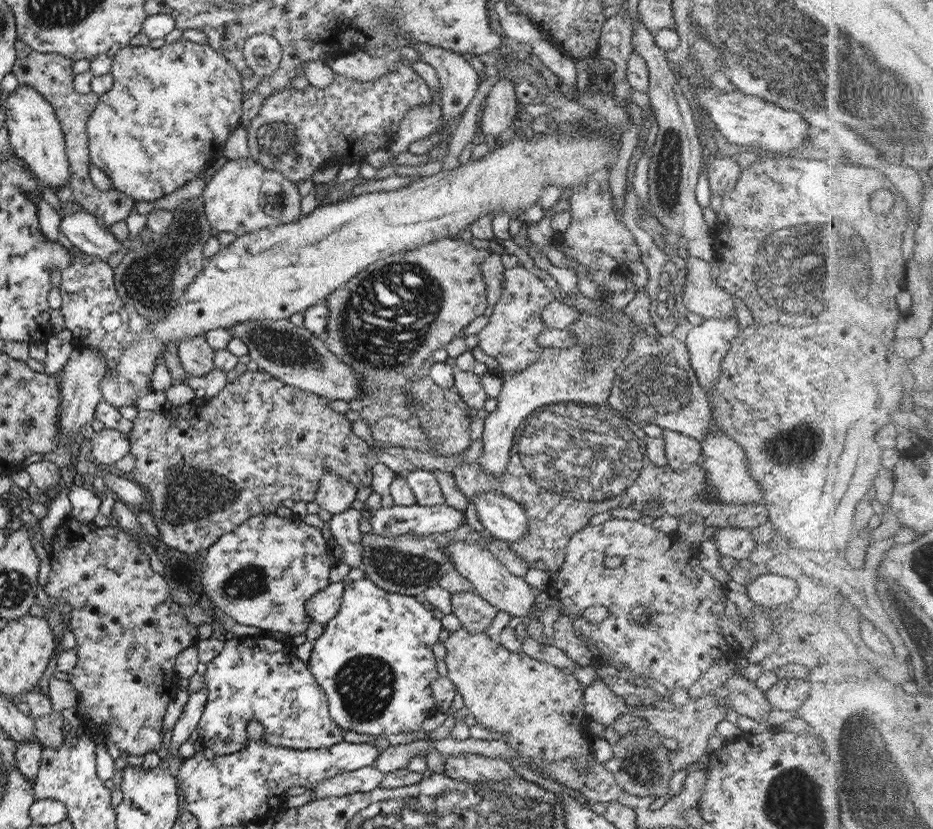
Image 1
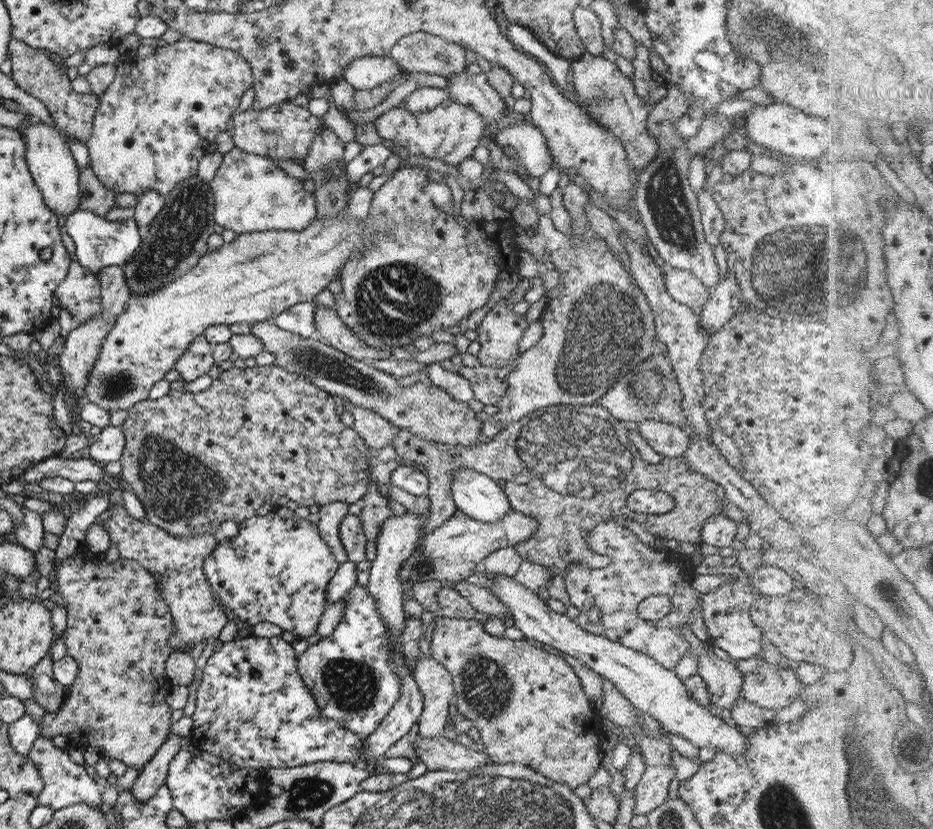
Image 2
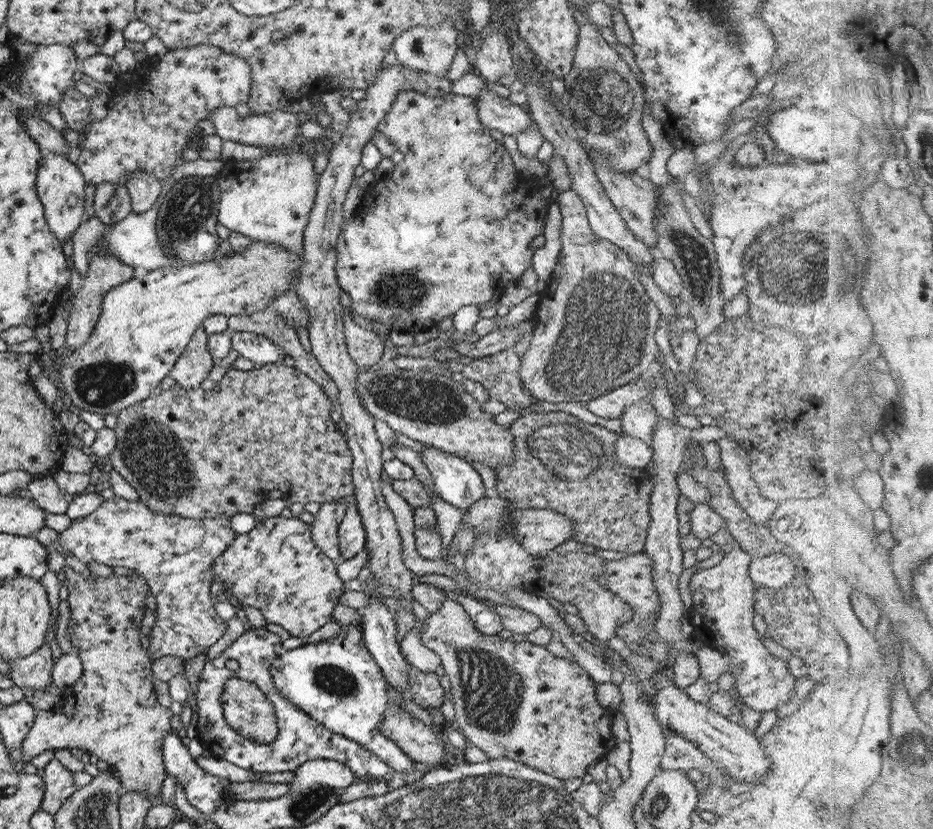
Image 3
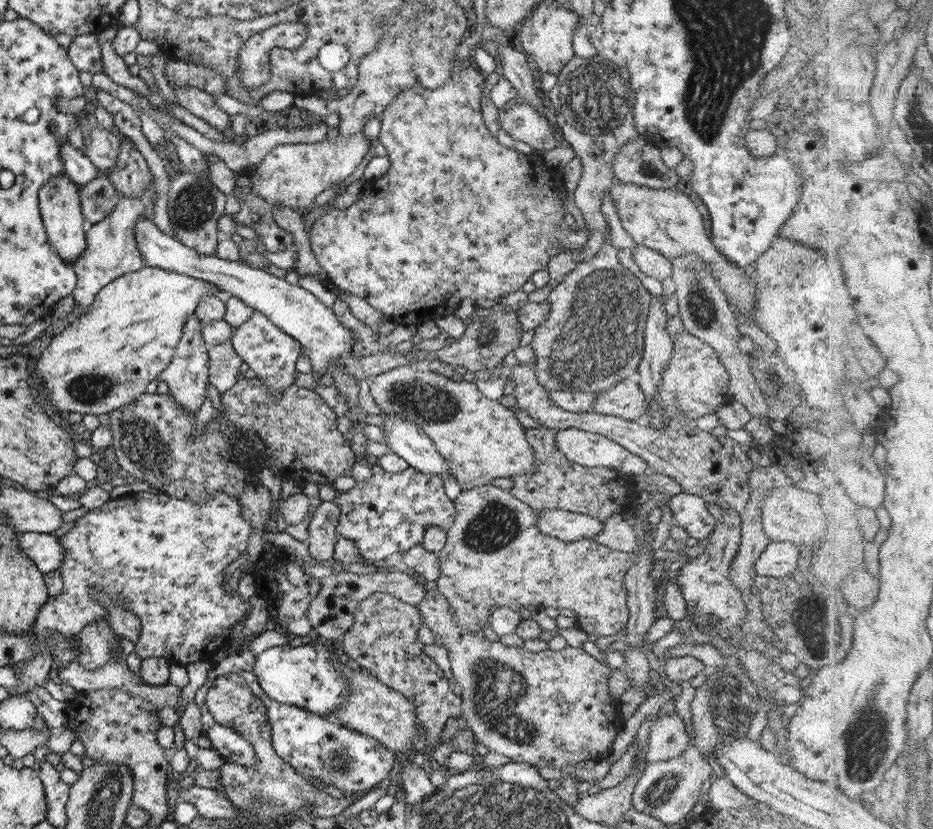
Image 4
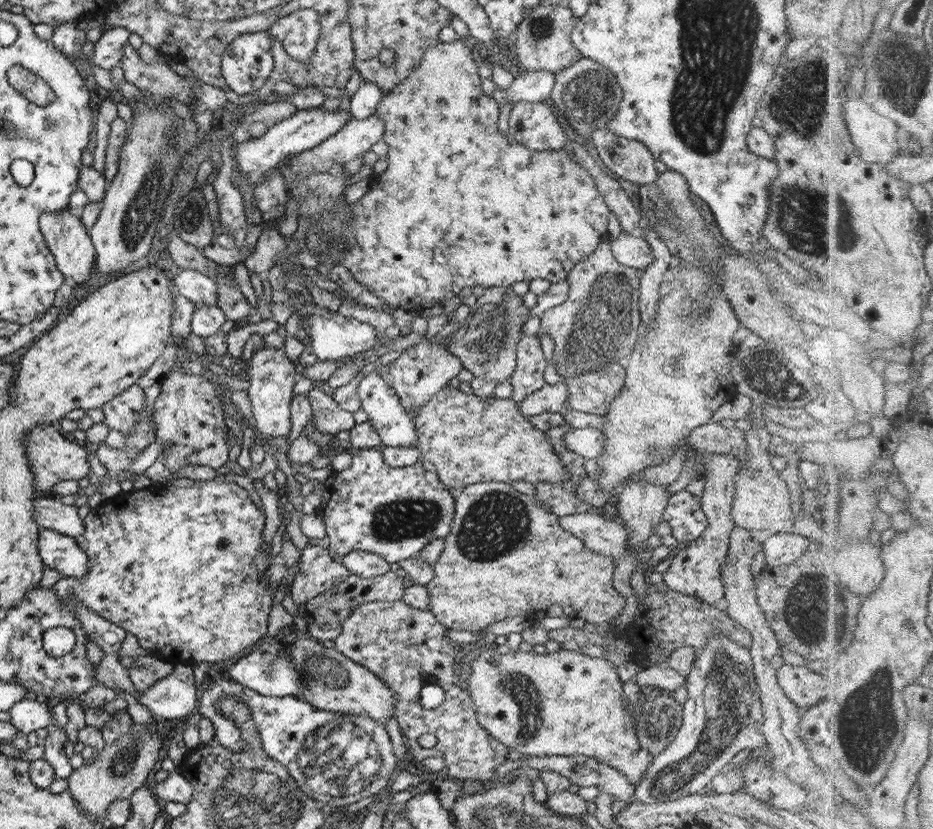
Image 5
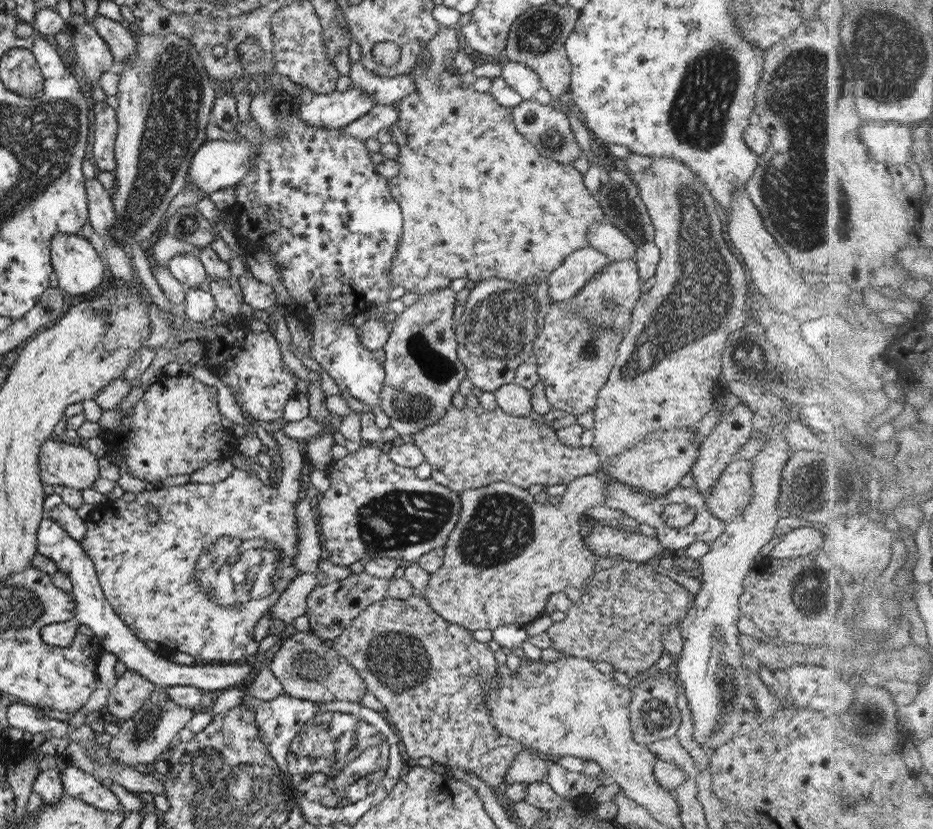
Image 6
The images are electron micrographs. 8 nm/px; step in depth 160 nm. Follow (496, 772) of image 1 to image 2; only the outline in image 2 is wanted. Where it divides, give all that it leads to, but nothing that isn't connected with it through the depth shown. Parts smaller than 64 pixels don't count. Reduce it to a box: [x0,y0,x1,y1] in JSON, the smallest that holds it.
[413,732,491,772]

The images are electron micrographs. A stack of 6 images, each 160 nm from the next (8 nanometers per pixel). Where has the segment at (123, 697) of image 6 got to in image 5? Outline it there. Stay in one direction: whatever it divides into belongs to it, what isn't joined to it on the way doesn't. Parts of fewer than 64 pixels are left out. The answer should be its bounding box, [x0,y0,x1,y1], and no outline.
[127,654,174,694]

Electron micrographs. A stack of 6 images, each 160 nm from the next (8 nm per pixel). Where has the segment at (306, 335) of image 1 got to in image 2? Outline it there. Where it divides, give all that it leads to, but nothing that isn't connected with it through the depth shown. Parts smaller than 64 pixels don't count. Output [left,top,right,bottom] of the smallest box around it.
[250,320,481,446]

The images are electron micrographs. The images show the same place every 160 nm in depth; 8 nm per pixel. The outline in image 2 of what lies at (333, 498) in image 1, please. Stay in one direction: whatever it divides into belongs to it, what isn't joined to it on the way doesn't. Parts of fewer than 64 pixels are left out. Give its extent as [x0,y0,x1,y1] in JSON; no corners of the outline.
[317,501,347,564]

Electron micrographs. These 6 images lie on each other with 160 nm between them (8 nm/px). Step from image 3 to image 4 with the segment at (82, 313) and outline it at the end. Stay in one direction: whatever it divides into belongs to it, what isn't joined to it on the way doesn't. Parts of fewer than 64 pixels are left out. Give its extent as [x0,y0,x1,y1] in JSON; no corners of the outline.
[70,180,153,310]

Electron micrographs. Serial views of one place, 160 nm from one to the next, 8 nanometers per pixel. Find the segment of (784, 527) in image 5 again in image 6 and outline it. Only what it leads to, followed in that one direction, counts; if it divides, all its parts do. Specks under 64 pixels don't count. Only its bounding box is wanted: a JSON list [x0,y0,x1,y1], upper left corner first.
[706,460,752,520]

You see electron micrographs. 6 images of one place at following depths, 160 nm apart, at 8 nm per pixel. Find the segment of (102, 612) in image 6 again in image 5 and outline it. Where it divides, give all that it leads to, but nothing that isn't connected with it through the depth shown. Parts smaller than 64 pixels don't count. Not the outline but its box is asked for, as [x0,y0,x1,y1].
[36,529,303,698]

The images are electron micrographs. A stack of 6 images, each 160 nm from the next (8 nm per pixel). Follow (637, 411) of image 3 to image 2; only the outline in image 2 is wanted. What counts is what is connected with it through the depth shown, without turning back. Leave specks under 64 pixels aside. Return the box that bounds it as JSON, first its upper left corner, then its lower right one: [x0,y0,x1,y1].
[636,420,689,458]

